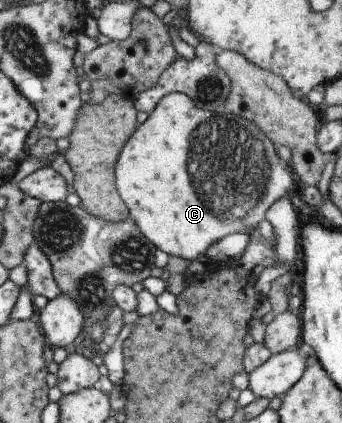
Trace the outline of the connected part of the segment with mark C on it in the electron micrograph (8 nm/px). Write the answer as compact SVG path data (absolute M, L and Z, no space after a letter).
M171 92L164 95L155 107L148 113L147 118L141 124L137 124L133 133L122 145L121 151L114 163L114 184L127 208L129 217L135 222L137 229L156 247L167 253L167 255L177 255L179 257L193 260L205 260L204 251L224 235L243 231L247 227L253 227L264 219L265 210L281 196L287 197L289 191L293 191L292 180L287 173L284 161L279 160L274 143L258 128L253 122L238 116L211 113L199 109L193 100L189 100L187 95L181 92Z

